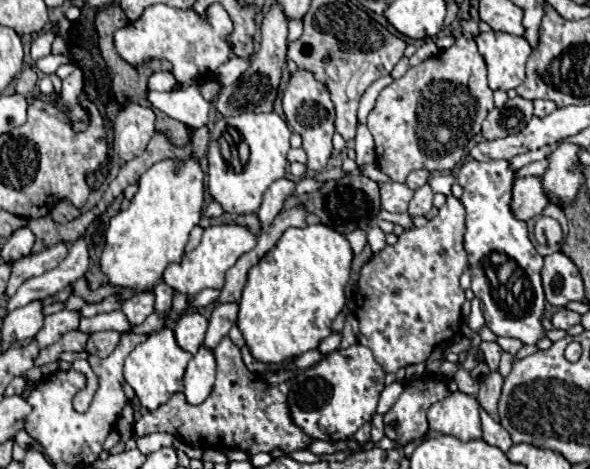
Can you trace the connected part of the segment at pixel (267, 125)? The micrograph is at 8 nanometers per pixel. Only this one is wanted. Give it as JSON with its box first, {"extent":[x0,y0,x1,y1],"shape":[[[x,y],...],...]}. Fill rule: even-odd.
{"extent":[208,112,290,214],"shape":[[[244,112],[234,118],[220,118],[210,130],[208,144],[208,192],[230,214],[256,214],[266,188],[286,174],[286,154],[290,150],[290,130],[276,114]],[[240,146],[248,146],[248,156],[240,156]]]}

